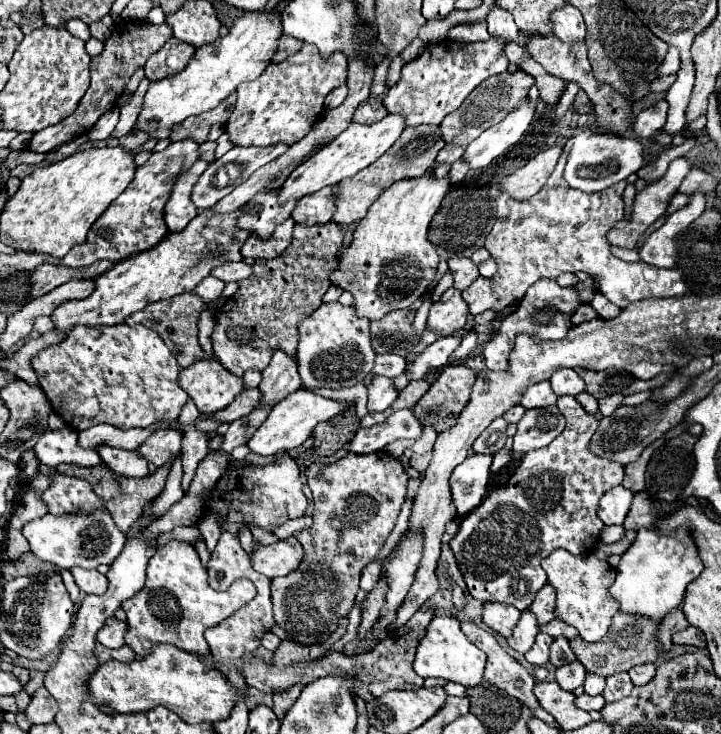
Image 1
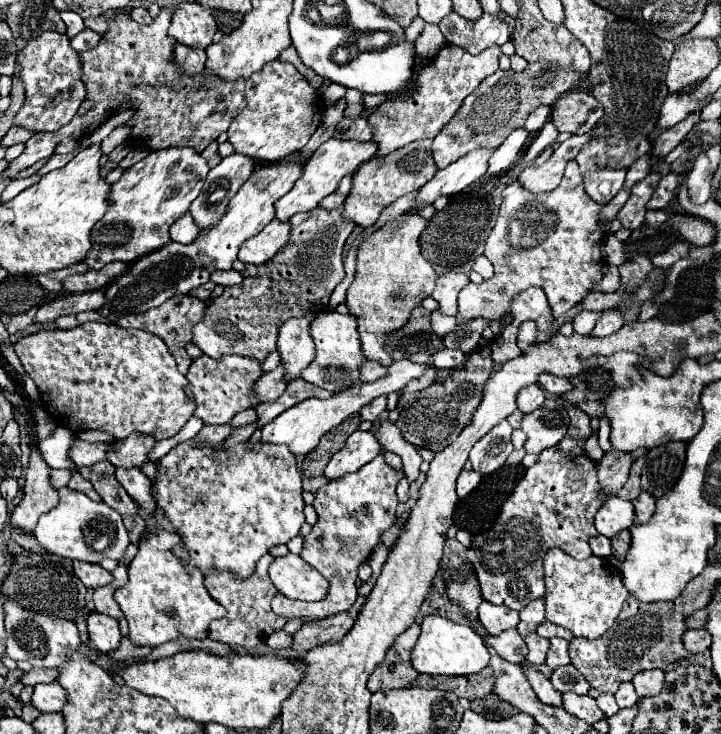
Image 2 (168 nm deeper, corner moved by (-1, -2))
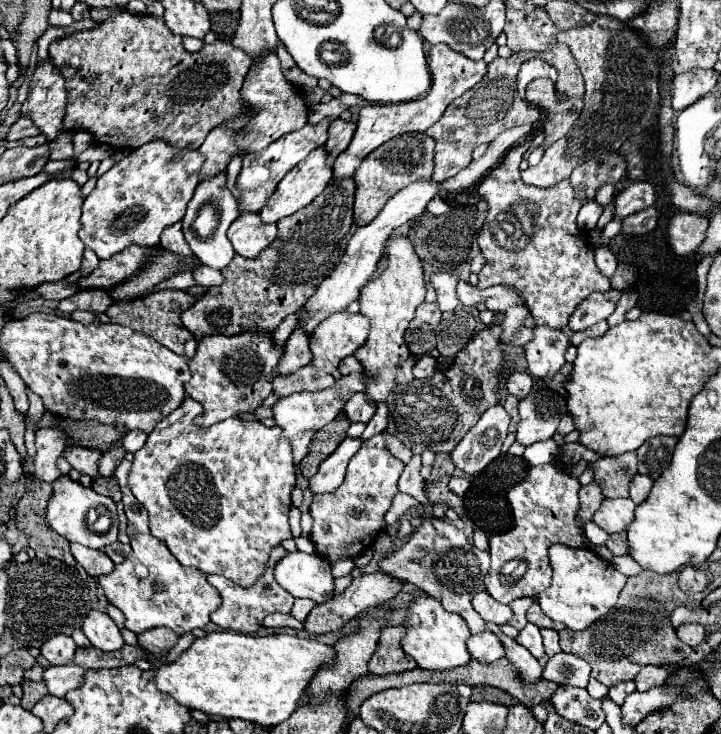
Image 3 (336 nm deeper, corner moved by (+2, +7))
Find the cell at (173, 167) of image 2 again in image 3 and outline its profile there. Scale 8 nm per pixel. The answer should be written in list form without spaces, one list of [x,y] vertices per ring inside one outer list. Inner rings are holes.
[[[164,140],[148,142],[130,152],[122,162],[116,162],[106,174],[96,182],[96,188],[86,196],[82,206],[82,230],[80,240],[86,248],[94,250],[100,260],[106,260],[128,246],[156,248],[160,244],[160,234],[166,226],[184,218],[184,210],[194,194],[194,188],[200,182],[200,166],[204,158],[196,150],[174,148]]]

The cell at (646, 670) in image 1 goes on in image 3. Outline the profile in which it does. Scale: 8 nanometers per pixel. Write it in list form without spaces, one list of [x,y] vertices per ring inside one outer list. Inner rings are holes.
[[[644,666],[644,670],[640,670],[640,674],[634,678],[636,690],[646,692],[652,686],[662,686],[666,678],[668,678],[668,670],[664,666]]]

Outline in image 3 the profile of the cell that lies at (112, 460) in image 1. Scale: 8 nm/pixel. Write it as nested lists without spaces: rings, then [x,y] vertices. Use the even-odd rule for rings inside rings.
[[[124,458],[116,468],[114,478],[122,490],[122,502],[128,516],[128,536],[132,552],[130,556],[114,568],[112,574],[100,576],[98,582],[104,588],[106,598],[118,606],[126,616],[126,628],[134,634],[142,634],[150,628],[164,626],[174,630],[176,634],[186,634],[194,628],[204,628],[210,622],[210,614],[220,606],[220,594],[206,582],[206,574],[196,568],[184,568],[166,548],[164,542],[156,540],[148,528],[148,512],[140,502],[136,502],[134,494],[128,486],[130,462]]]

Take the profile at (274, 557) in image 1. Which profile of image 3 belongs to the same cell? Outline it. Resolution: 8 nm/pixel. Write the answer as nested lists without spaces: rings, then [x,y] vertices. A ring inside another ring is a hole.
[[[288,552],[276,562],[274,578],[294,598],[312,598],[316,604],[332,598],[334,578],[328,560],[320,554]]]

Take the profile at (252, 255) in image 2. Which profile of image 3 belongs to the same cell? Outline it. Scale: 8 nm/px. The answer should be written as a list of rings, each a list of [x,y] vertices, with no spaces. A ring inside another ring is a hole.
[[[242,214],[228,228],[228,240],[232,242],[236,254],[246,258],[256,258],[274,238],[276,224],[264,224],[258,214]]]

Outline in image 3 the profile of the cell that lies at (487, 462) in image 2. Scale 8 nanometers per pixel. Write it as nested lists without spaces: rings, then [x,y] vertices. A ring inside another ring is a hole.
[[[502,404],[488,408],[476,426],[468,430],[468,434],[456,444],[450,458],[456,468],[474,476],[482,472],[494,458],[500,456],[502,444],[508,436],[510,416],[506,414]]]

